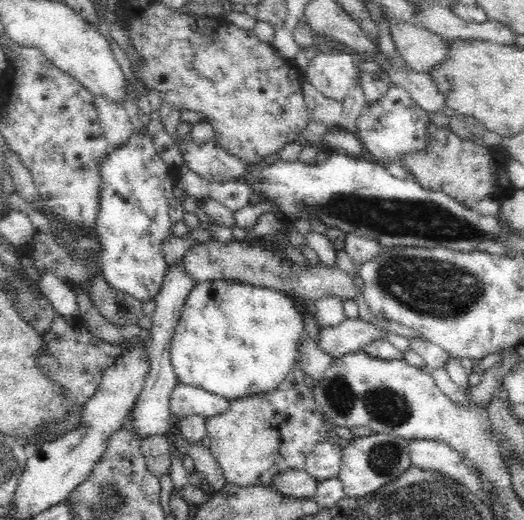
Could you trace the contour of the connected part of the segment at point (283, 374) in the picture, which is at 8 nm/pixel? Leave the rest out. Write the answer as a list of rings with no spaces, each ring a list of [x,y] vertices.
[[[234,281],[196,283],[189,291],[182,315],[176,323],[170,359],[183,385],[199,387],[229,400],[269,394],[300,367],[300,355],[296,355],[296,349],[304,335],[304,319],[284,292]]]

